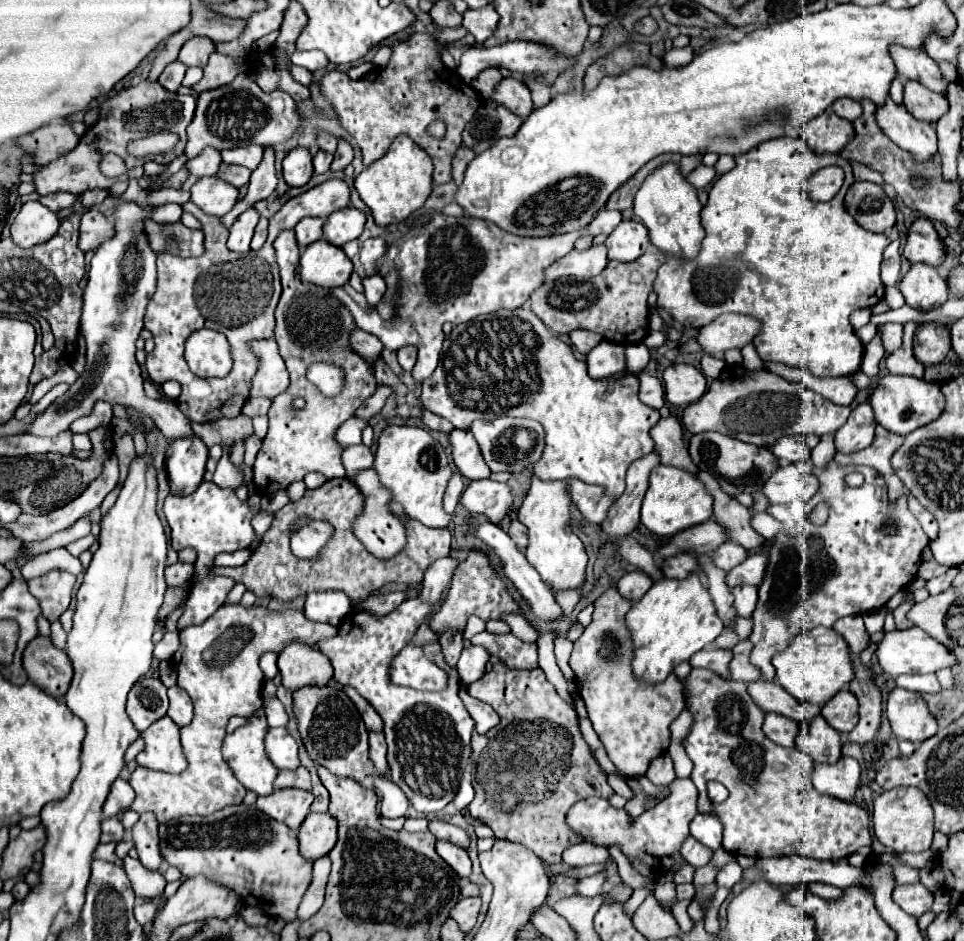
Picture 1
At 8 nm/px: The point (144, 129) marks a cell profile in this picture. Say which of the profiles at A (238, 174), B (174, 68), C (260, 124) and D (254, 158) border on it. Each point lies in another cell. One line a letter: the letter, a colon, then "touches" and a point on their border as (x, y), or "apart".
A: apart
B: touches (165, 88)
C: touches (191, 121)
D: apart

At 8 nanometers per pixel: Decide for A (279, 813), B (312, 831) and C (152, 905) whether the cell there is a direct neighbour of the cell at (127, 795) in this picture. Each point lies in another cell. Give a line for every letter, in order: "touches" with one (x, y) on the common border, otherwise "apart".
A: apart
B: apart
C: apart

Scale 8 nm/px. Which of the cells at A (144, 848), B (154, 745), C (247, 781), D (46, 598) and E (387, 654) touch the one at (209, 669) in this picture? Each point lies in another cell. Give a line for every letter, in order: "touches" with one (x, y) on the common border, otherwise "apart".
A: touches (153, 813)
B: touches (166, 771)
C: touches (229, 766)
D: apart
E: touches (327, 637)

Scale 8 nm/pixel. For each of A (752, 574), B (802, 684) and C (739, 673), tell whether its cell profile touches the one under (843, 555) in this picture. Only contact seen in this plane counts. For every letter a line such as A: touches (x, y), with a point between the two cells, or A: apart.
A: touches (765, 569)
B: touches (791, 642)
C: touches (750, 659)

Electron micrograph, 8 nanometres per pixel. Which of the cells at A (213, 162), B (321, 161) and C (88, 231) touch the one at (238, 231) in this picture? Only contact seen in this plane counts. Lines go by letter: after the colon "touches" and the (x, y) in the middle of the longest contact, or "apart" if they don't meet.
A: apart
B: apart
C: apart

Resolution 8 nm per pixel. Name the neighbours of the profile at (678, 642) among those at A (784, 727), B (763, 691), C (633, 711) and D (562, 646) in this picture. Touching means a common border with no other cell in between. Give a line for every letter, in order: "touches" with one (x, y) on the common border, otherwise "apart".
A: apart
B: apart
C: touches (633, 654)
D: apart

